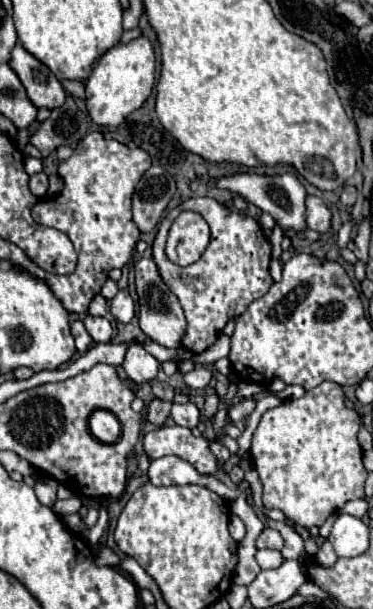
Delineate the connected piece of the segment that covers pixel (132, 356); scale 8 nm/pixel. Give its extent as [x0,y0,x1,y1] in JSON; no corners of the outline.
[122,345,160,385]

